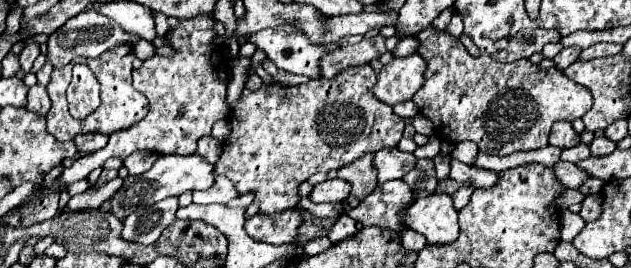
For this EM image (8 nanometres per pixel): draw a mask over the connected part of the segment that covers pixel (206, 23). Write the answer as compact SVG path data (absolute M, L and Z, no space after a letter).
M195 16L191 20L181 20L181 24L169 30L169 42L175 46L177 54L173 58L153 56L143 62L139 70L133 70L133 86L149 100L149 114L135 126L115 132L109 136L105 148L77 158L69 168L53 180L51 186L41 186L41 192L59 192L63 186L69 186L81 178L87 178L91 170L103 166L107 158L125 160L137 150L149 150L155 154L193 154L197 140L211 134L211 128L217 120L229 116L229 106L225 102L227 94L227 60L213 48L217 32L213 30L211 16Z

